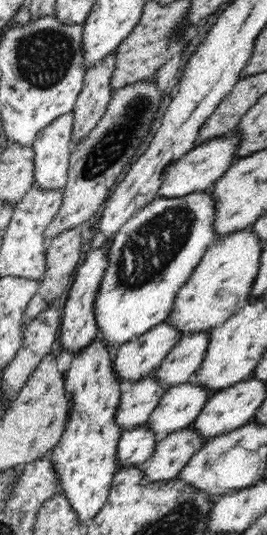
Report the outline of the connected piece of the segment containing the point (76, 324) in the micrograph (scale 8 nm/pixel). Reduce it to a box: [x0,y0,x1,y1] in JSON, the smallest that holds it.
[59,237,114,353]

